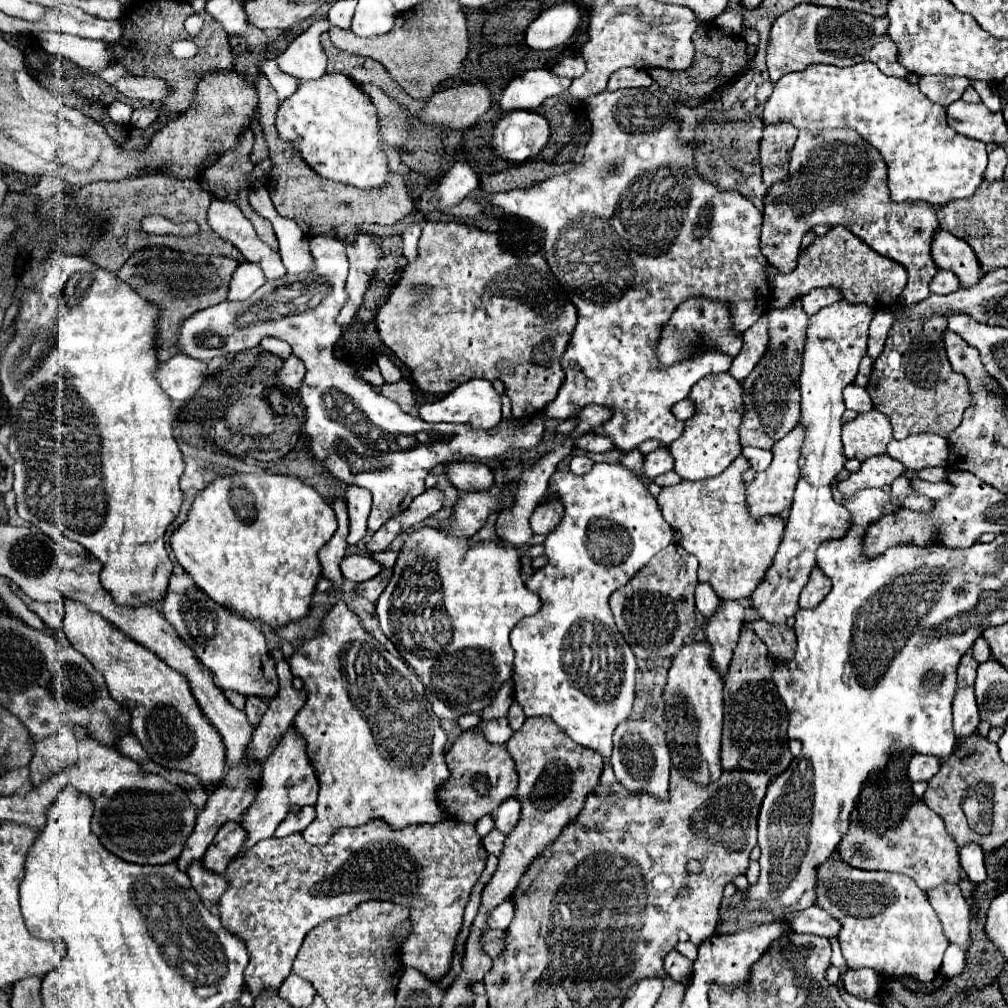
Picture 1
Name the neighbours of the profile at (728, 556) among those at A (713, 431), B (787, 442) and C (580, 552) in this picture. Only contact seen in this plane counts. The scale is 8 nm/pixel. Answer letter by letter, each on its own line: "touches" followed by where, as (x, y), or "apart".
A: touches (713, 476)
B: touches (749, 507)
C: touches (663, 516)

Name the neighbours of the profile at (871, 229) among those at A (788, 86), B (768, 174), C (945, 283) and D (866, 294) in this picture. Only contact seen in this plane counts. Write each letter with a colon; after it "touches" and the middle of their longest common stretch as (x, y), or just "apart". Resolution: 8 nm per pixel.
A: touches (851, 128)
B: touches (788, 161)
C: touches (931, 281)
D: touches (879, 254)

